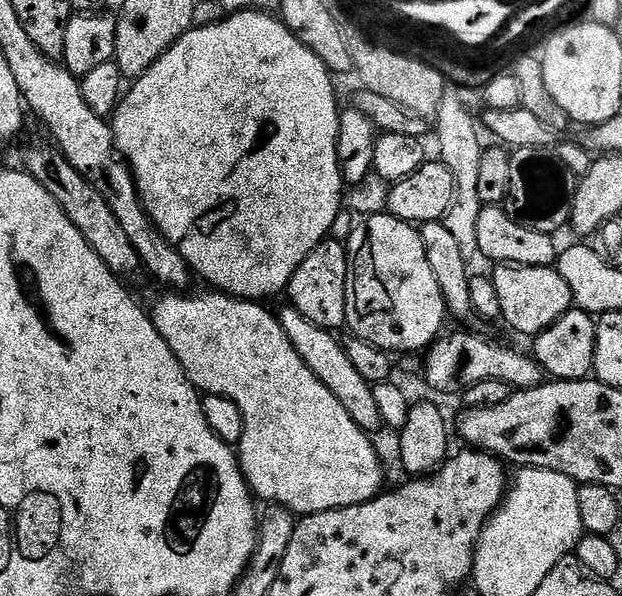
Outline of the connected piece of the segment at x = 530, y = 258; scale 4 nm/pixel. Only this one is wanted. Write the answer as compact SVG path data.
M499 144L486 147L483 163L479 168L478 191L482 202L479 212L479 254L490 258L493 264L508 264L510 266L553 266L559 253L554 235L535 232L535 228L527 228L516 222L510 216L508 209L501 210L495 204L501 205L508 199L511 182L510 151Z

